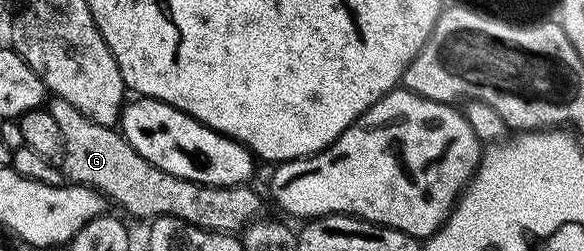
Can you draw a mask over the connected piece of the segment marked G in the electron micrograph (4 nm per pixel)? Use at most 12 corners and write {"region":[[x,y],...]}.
{"region":[[55,96],[63,172],[136,218],[240,232],[260,198],[138,156]]}

